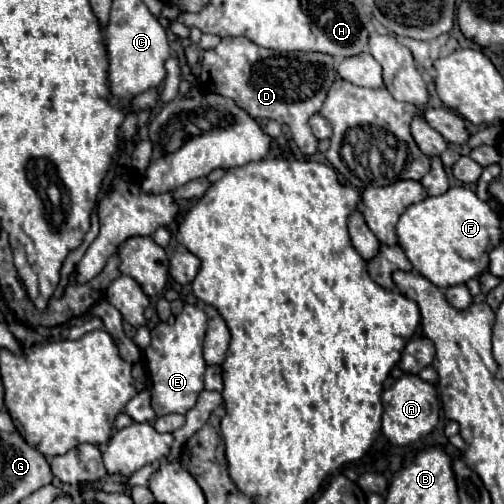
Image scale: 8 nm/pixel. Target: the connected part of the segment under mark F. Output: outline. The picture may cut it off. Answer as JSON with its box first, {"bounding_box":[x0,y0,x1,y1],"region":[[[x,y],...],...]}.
{"bounding_box":[397,186,501,288],"region":[[[457,186],[449,188],[441,196],[411,204],[397,222],[397,236],[399,246],[405,250],[415,272],[439,288],[449,288],[465,284],[469,278],[477,278],[487,270],[487,254],[495,244],[499,244],[501,228],[499,216],[491,212],[485,200],[481,200],[471,188]]]}

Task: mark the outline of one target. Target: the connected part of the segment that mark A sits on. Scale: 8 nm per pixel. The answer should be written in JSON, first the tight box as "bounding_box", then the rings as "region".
{"bounding_box":[383,374,439,446],"region":[[[405,374],[393,388],[383,392],[383,434],[395,446],[407,446],[427,436],[439,420],[439,398],[433,384],[419,380],[415,374]]]}

